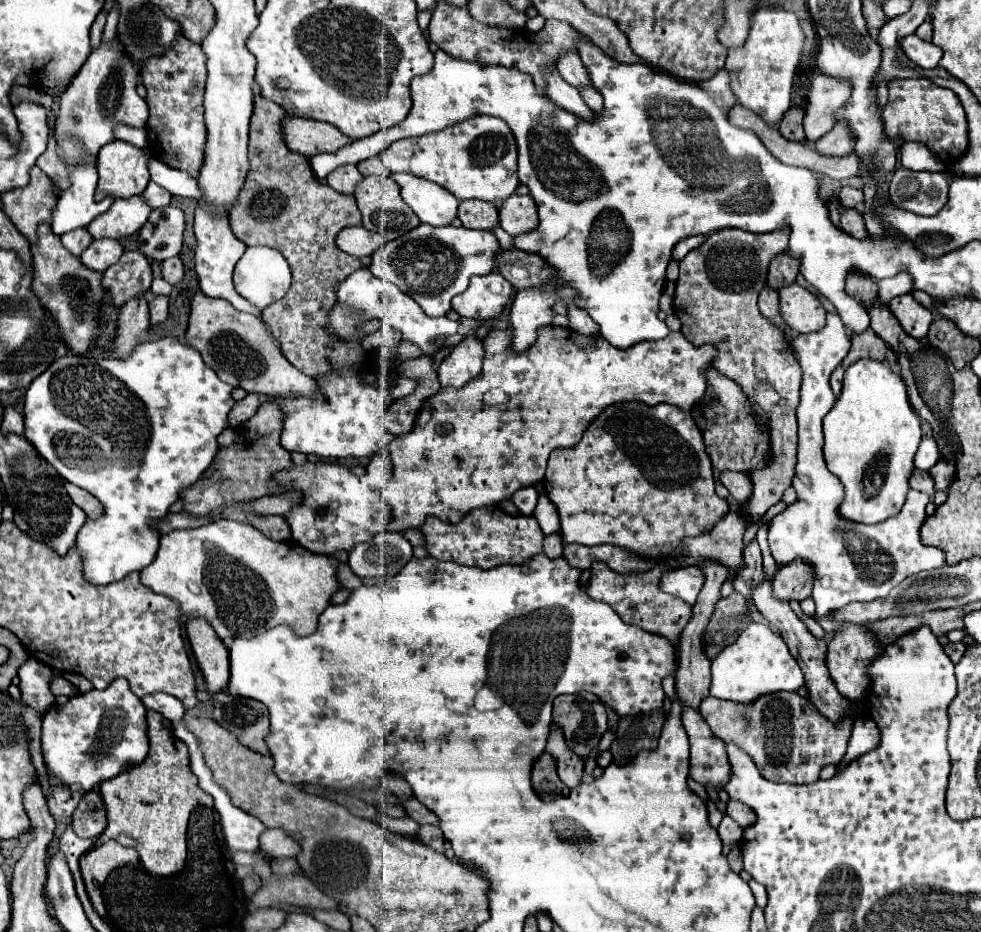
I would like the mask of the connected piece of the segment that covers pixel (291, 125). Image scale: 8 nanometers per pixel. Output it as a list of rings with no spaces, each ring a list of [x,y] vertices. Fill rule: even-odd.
[[[286,117],[282,121],[282,137],[290,151],[304,157],[312,157],[318,153],[334,153],[344,145],[352,143],[352,139],[340,133],[334,125],[302,117]]]

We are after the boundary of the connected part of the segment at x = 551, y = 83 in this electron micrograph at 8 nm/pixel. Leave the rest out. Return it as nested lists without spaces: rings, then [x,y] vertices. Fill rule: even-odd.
[[[548,71],[546,73],[546,93],[550,99],[554,99],[562,109],[582,117],[582,119],[594,119],[594,111],[588,109],[588,105],[582,101],[576,87],[568,85],[560,73]]]

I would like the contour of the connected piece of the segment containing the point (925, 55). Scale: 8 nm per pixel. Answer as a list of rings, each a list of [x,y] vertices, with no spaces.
[[[916,35],[902,37],[900,47],[902,47],[902,51],[908,55],[910,61],[914,61],[916,65],[920,65],[920,67],[924,67],[924,69],[934,69],[934,67],[938,65],[938,61],[942,59],[942,51],[940,51],[934,43],[922,41],[922,39],[916,37]]]

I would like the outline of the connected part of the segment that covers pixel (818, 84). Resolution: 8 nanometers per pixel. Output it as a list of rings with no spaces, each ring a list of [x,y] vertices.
[[[814,75],[810,95],[808,95],[808,107],[804,117],[804,133],[806,143],[814,145],[822,135],[826,135],[834,127],[832,111],[842,107],[850,99],[850,85],[848,81],[838,81],[826,75]]]

